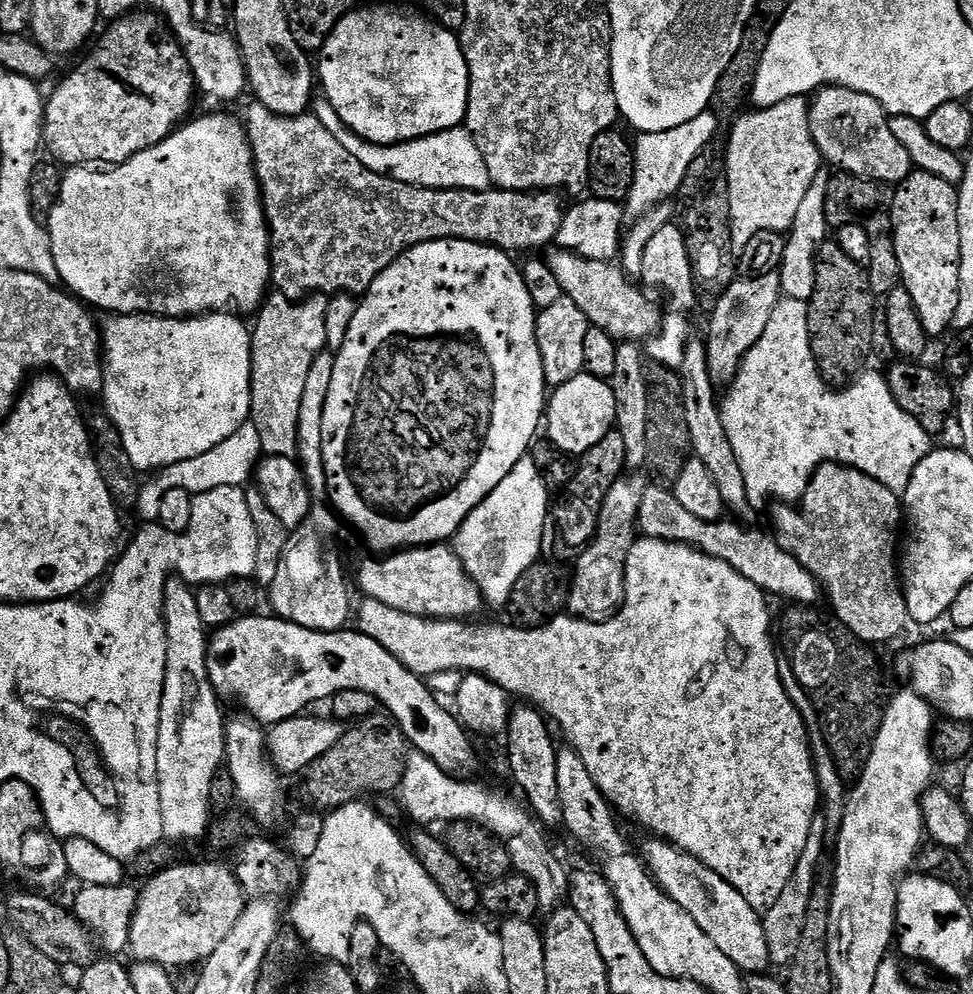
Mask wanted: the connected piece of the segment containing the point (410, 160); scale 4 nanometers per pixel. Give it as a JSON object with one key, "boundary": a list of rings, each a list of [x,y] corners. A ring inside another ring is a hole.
{"boundary":[[[323,96],[313,101],[313,115],[319,118],[326,130],[338,139],[352,157],[357,158],[371,172],[388,176],[403,184],[413,184],[419,188],[461,188],[483,192],[492,184],[486,170],[486,162],[469,134],[467,127],[451,128],[433,136],[423,136],[417,140],[407,140],[404,144],[372,144],[369,140],[354,134],[342,122],[328,99]]]}

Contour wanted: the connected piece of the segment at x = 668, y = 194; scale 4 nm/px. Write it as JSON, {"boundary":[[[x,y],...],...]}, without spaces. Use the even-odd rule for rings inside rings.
{"boundary":[[[709,110],[698,114],[690,122],[682,126],[674,126],[674,130],[661,132],[642,132],[634,140],[636,169],[634,182],[626,201],[626,212],[635,218],[646,214],[655,204],[671,201],[679,193],[682,182],[690,170],[690,166],[698,157],[705,155],[708,143],[716,136],[715,111]]]}

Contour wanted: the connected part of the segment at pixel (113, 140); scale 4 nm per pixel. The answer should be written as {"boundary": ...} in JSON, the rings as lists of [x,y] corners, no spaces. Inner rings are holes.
{"boundary":[[[144,10],[117,19],[113,23],[116,25],[100,41],[95,41],[96,49],[53,90],[52,97],[47,97],[42,144],[57,156],[55,159],[61,165],[122,164],[134,154],[153,148],[172,135],[181,121],[189,115],[187,112],[192,108],[192,99],[198,96],[195,75],[180,44],[171,39],[156,40],[155,19],[157,20],[155,15]]]}

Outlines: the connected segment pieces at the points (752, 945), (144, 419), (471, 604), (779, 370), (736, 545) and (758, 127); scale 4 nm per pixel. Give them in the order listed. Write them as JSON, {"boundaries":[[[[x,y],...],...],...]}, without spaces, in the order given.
{"boundaries":[[[[648,838],[644,844],[644,852],[642,851],[642,859],[660,889],[674,902],[678,902],[678,906],[682,906],[682,910],[686,910],[686,914],[690,914],[690,918],[698,922],[698,926],[702,926],[702,934],[706,934],[706,938],[710,938],[710,942],[714,942],[714,946],[718,946],[718,950],[722,950],[722,954],[726,954],[726,958],[730,958],[734,966],[738,966],[745,974],[761,975],[769,971],[767,968],[772,963],[761,913],[756,912],[754,906],[750,906],[750,902],[746,902],[746,898],[742,898],[742,894],[734,890],[734,886],[730,886],[730,882],[714,874],[714,870],[710,870],[701,860],[694,858],[689,852],[680,851],[667,840]]],[[[228,310],[206,312],[199,316],[177,318],[174,316],[150,316],[147,314],[116,314],[102,328],[102,348],[104,361],[104,390],[102,399],[106,414],[114,422],[118,434],[122,434],[122,446],[126,446],[126,454],[130,454],[130,462],[134,462],[137,472],[155,474],[161,468],[173,466],[188,458],[197,458],[200,454],[209,453],[214,446],[219,446],[226,438],[234,434],[252,415],[252,333],[249,325],[244,325],[239,315]]],[[[447,543],[425,544],[419,548],[397,550],[376,561],[368,560],[356,580],[369,600],[377,600],[394,610],[425,618],[472,618],[482,608],[482,597],[456,553]]],[[[781,298],[773,308],[770,314],[770,320],[766,325],[765,333],[748,353],[744,355],[744,360],[740,363],[740,368],[732,377],[727,385],[726,391],[723,393],[722,403],[719,405],[721,420],[724,423],[726,437],[730,440],[730,445],[734,448],[735,457],[738,458],[739,469],[742,470],[743,481],[746,482],[746,494],[749,495],[749,502],[756,510],[762,509],[764,499],[767,496],[780,496],[784,502],[799,502],[806,494],[806,490],[812,481],[812,475],[822,467],[823,464],[845,464],[847,468],[857,468],[862,474],[866,474],[870,478],[874,478],[878,482],[882,482],[882,486],[886,486],[890,490],[894,490],[898,494],[902,494],[906,490],[906,486],[910,486],[910,478],[914,474],[914,470],[918,466],[918,462],[922,462],[922,458],[926,458],[929,452],[933,451],[934,440],[928,435],[926,430],[922,430],[922,426],[918,426],[918,422],[914,418],[910,418],[910,414],[906,414],[906,410],[902,410],[902,406],[898,406],[898,402],[894,402],[894,394],[890,394],[890,386],[887,379],[883,375],[880,376],[871,370],[864,370],[859,373],[848,384],[852,392],[848,392],[846,396],[833,396],[826,394],[825,388],[821,387],[820,380],[817,380],[816,370],[812,365],[812,358],[809,355],[808,342],[806,335],[806,320],[804,315],[808,311],[809,305],[803,300],[790,300]]],[[[664,486],[655,487],[645,487],[642,506],[638,506],[636,523],[647,539],[669,540],[675,544],[689,544],[692,548],[699,548],[708,556],[725,560],[734,570],[738,570],[738,574],[742,574],[742,578],[754,582],[754,586],[758,586],[765,594],[792,600],[788,602],[793,605],[816,606],[812,604],[822,600],[821,586],[810,574],[810,570],[799,564],[769,533],[767,536],[764,532],[755,532],[755,527],[745,526],[732,518],[694,518],[694,514],[689,514],[682,502],[678,502],[675,491]]],[[[795,96],[786,102],[778,102],[778,106],[770,106],[769,108],[756,108],[752,110],[749,116],[744,116],[732,128],[732,137],[728,140],[728,168],[726,164],[726,175],[728,178],[728,193],[730,194],[730,218],[732,219],[732,246],[733,249],[743,250],[750,242],[750,238],[754,238],[754,234],[759,232],[782,232],[787,233],[794,222],[794,214],[798,214],[798,206],[802,202],[802,198],[806,198],[806,190],[810,190],[810,186],[814,182],[814,178],[822,171],[822,157],[818,146],[812,137],[810,130],[810,122],[808,121],[808,110],[810,104],[803,96]]]]}

